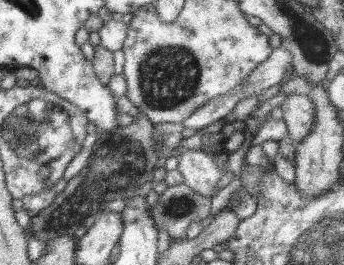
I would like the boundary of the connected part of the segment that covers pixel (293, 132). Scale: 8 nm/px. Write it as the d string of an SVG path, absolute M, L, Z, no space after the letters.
M290 93L282 102L283 120L287 124L288 139L298 145L314 126L315 106L309 96Z

